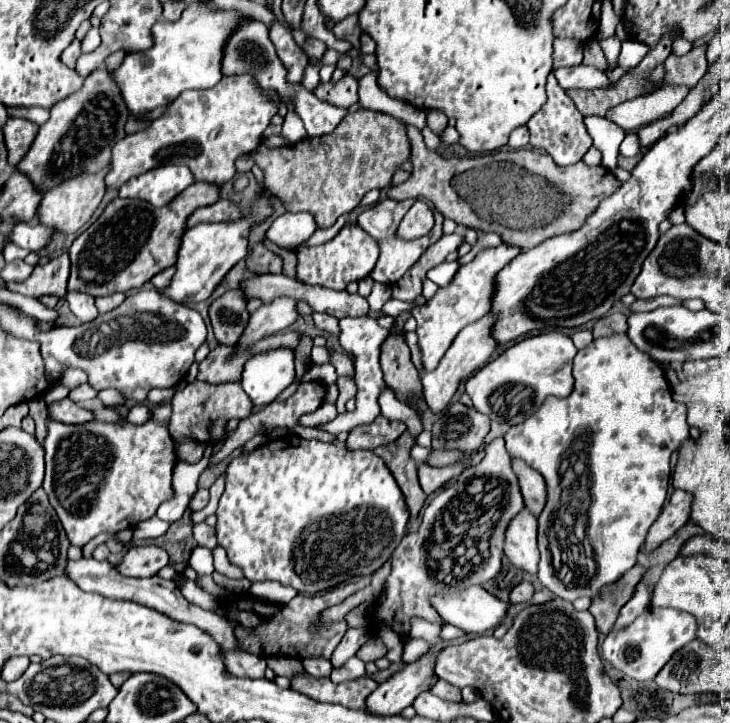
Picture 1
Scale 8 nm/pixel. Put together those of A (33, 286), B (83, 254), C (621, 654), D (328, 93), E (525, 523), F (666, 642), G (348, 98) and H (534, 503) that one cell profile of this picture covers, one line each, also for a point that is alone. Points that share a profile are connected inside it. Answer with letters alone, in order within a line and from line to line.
A
B
C F
D G
E
H

